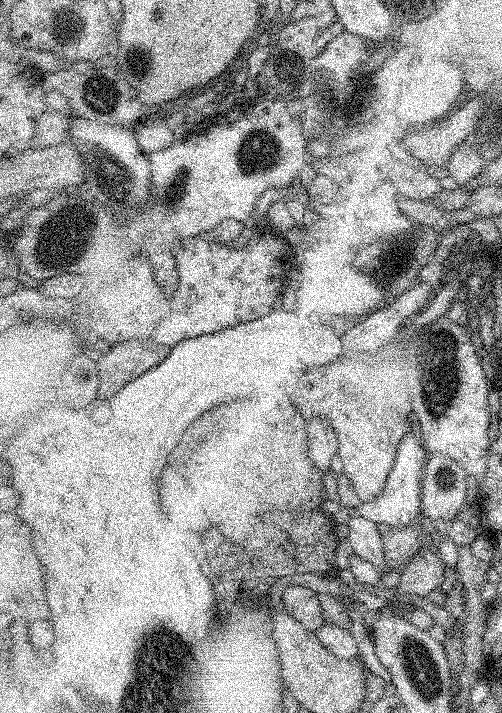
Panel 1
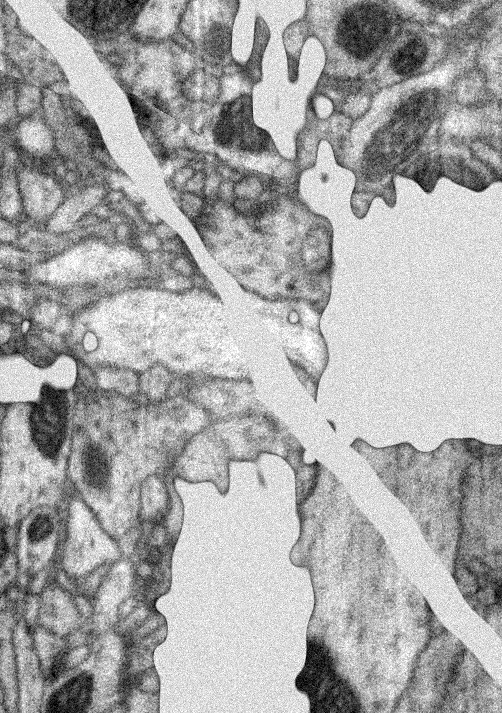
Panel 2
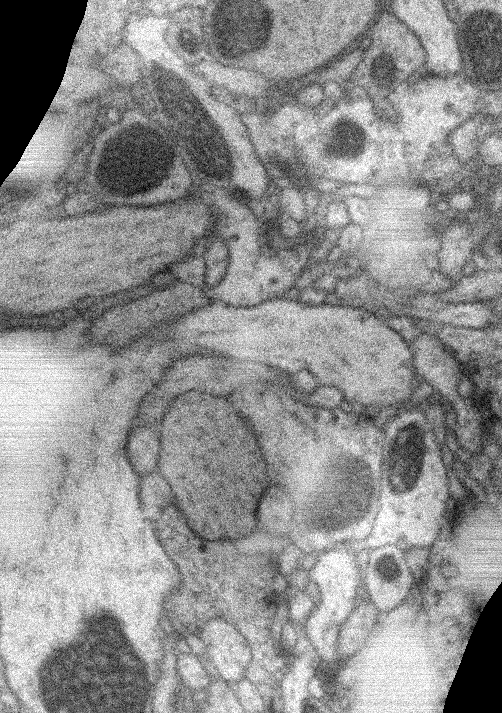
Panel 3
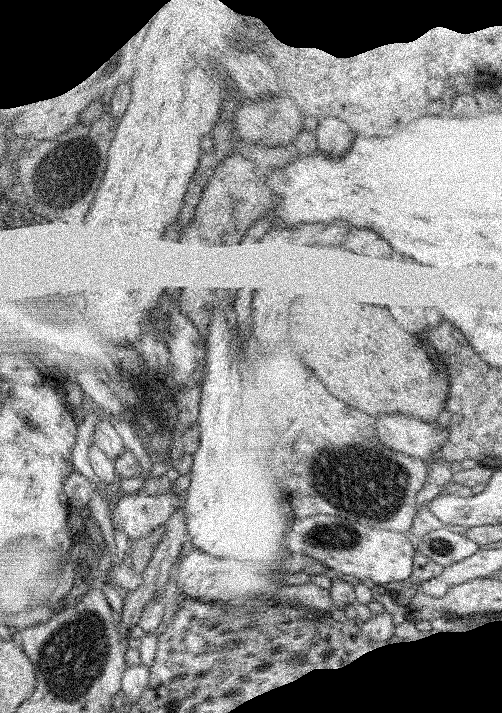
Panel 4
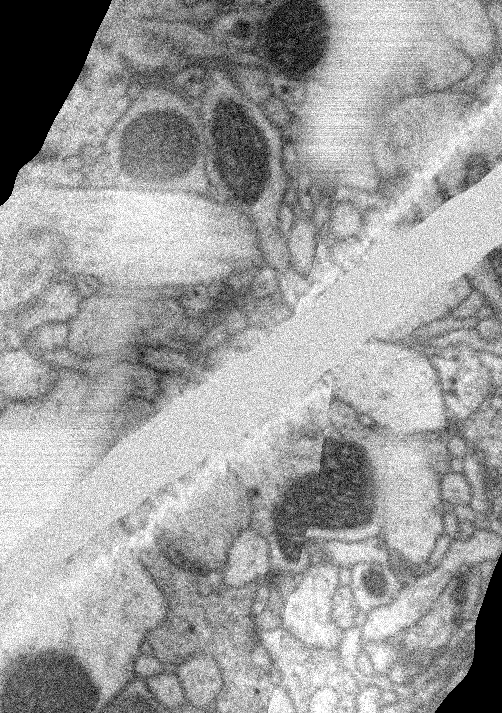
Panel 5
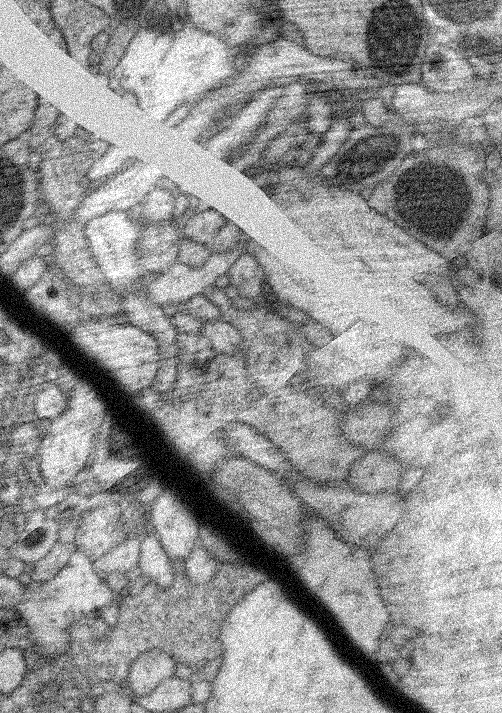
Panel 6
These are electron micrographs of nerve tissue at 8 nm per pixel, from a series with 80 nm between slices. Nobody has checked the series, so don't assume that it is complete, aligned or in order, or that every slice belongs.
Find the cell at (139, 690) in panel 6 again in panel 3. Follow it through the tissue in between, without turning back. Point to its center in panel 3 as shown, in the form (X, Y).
(227, 649)

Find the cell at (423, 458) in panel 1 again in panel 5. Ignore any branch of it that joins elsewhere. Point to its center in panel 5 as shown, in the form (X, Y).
(306, 613)

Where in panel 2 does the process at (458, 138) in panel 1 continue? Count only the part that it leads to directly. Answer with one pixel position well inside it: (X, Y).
(41, 194)

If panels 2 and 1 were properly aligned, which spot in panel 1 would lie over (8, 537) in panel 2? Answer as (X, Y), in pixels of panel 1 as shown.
(477, 490)

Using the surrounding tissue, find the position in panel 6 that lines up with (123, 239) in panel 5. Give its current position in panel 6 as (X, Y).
(363, 328)

